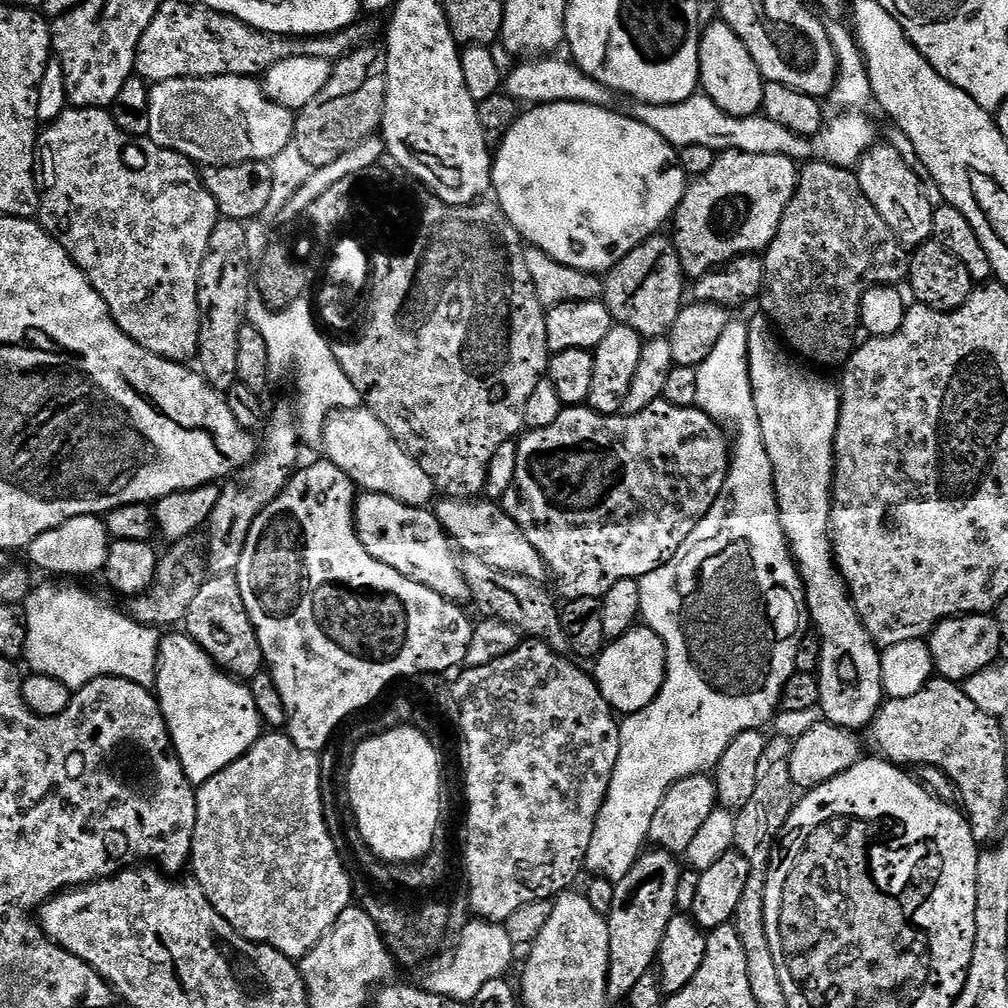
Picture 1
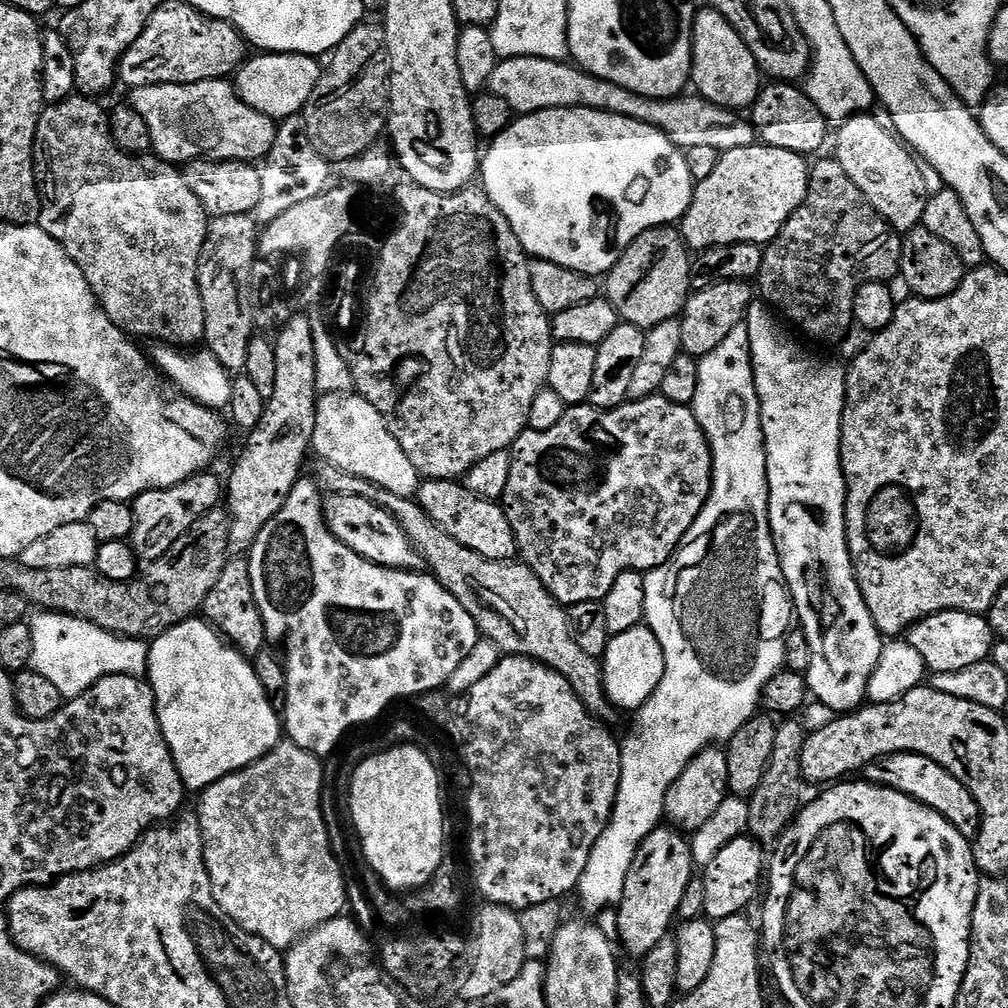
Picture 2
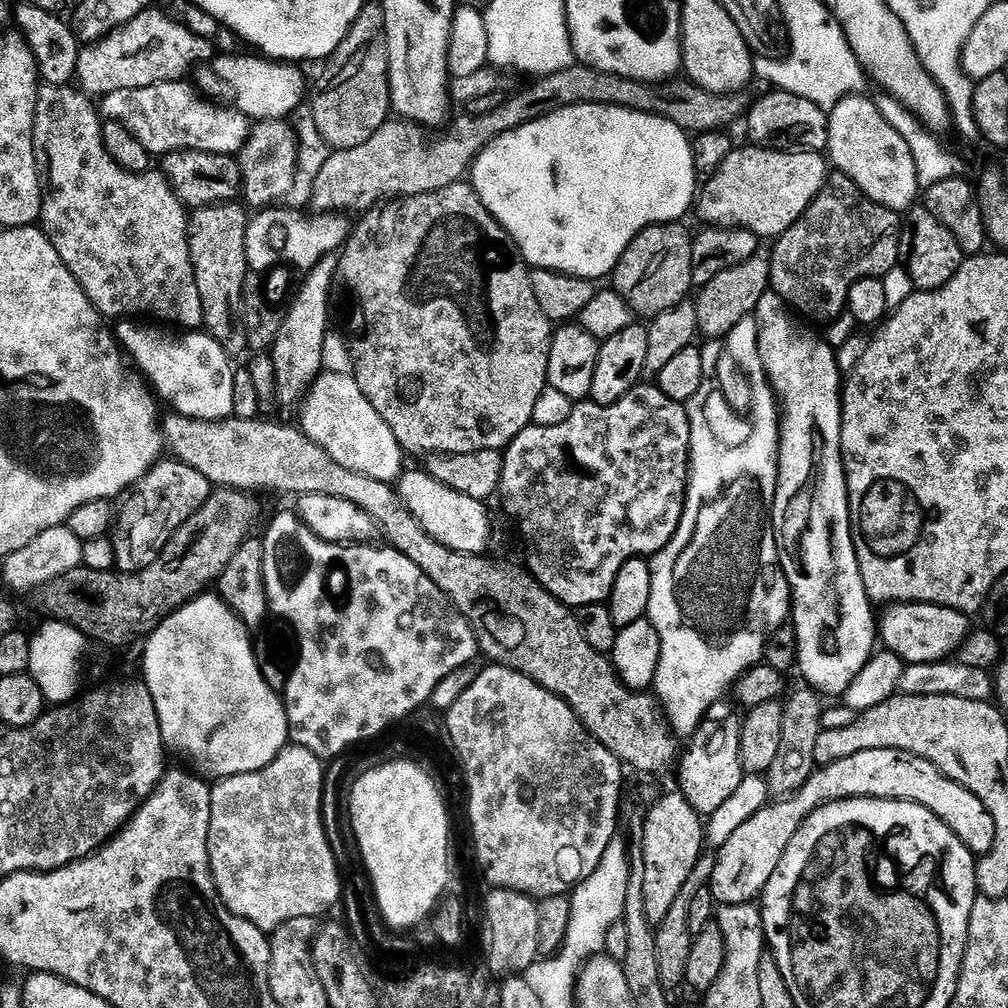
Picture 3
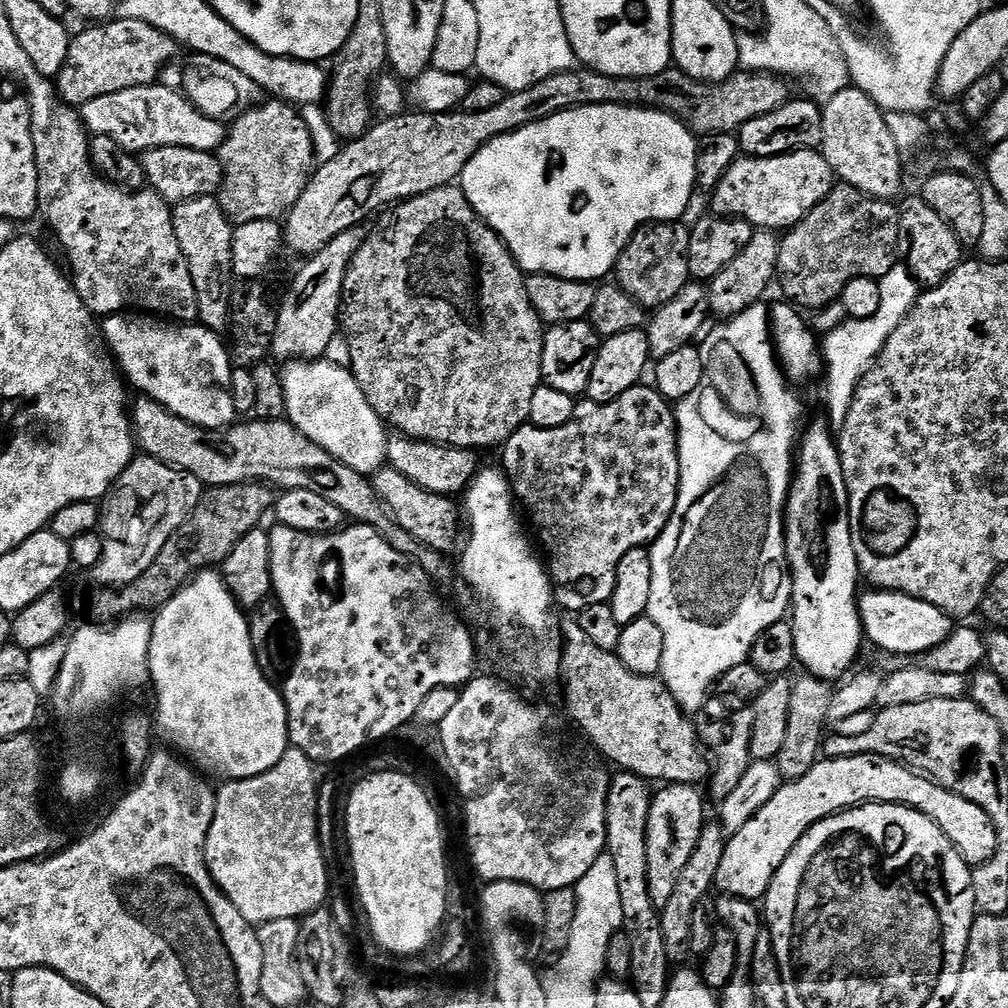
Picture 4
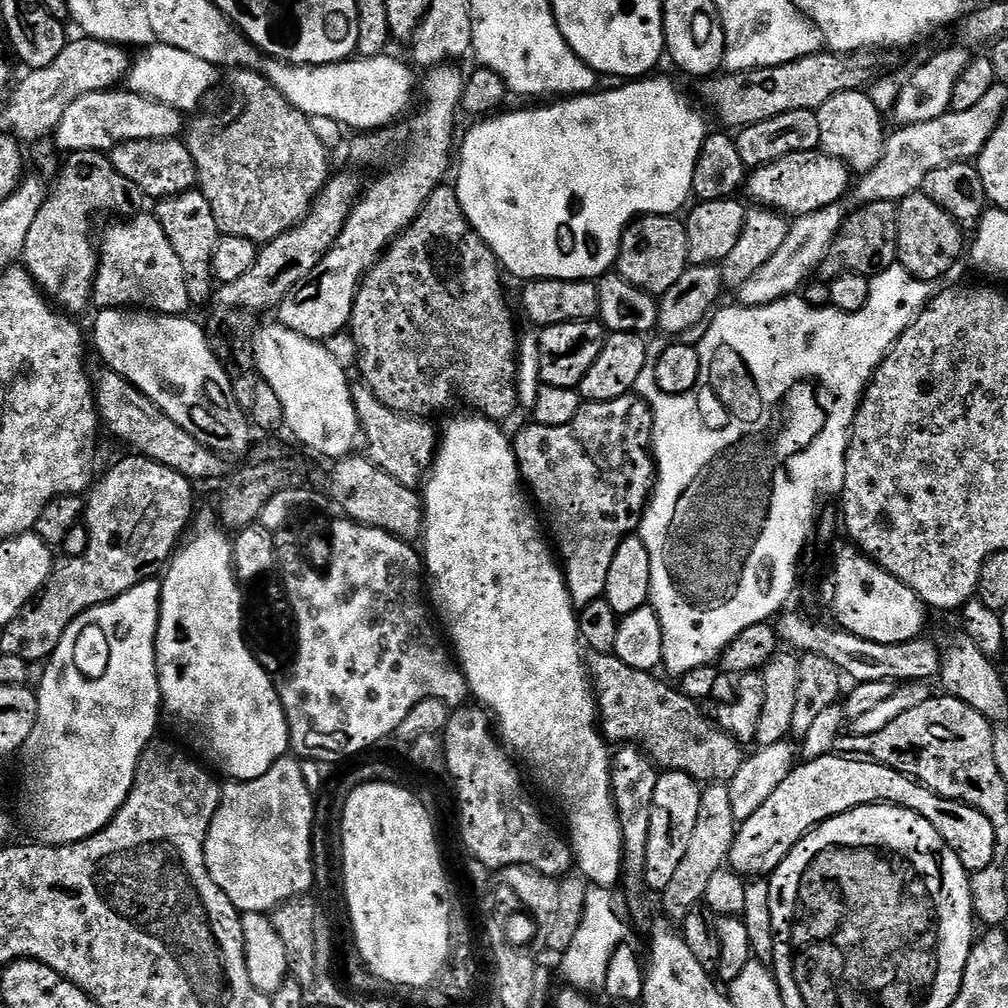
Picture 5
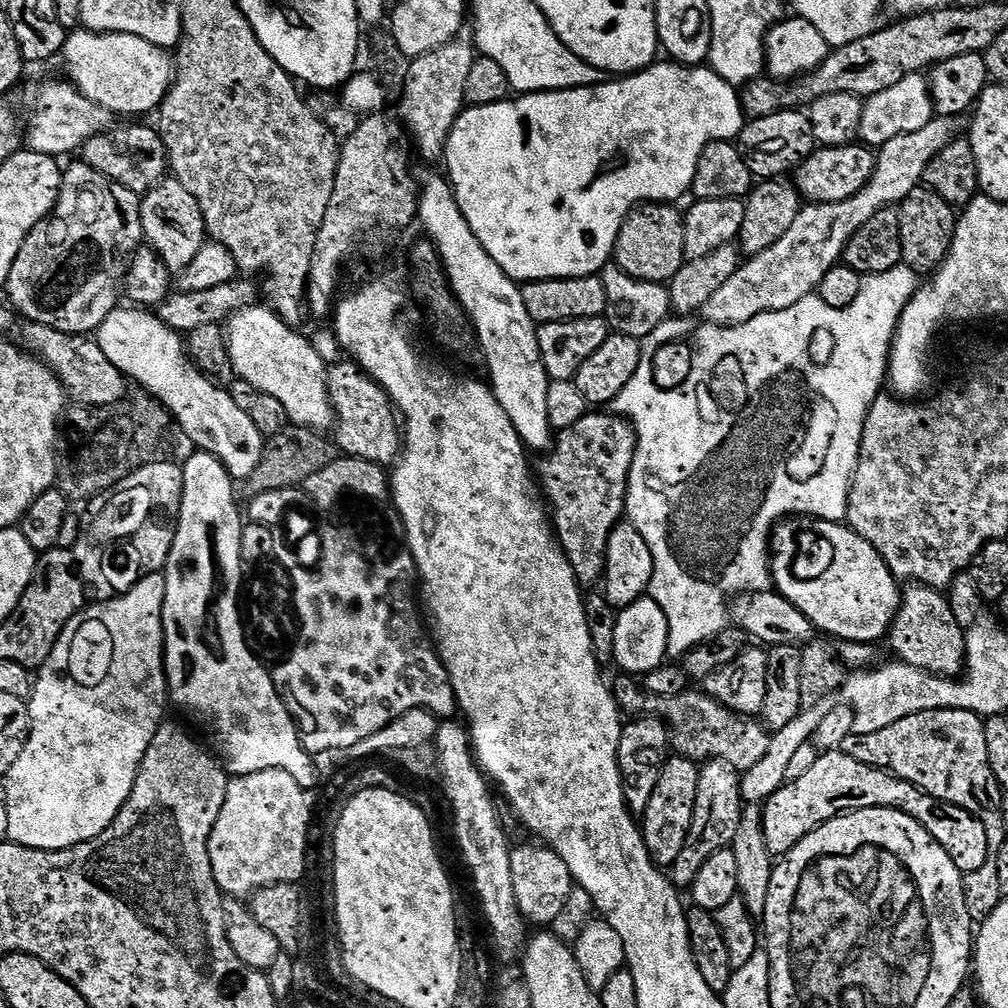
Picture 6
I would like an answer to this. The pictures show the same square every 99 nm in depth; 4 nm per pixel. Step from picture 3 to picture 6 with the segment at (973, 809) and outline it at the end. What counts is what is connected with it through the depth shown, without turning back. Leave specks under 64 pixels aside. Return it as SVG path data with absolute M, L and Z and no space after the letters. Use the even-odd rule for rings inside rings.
M839 750L817 755L814 766L808 773L802 774L802 778L797 780L787 781L772 797L764 801L762 811L766 846L772 851L773 857L782 858L794 846L798 846L798 842L802 842L802 838L806 838L827 820L832 820L835 816L842 816L846 812L857 812L863 808L896 808L899 812L905 812L910 818L914 818L952 855L954 866L958 866L961 874L980 871L986 866L987 855L990 854L986 829L974 814L968 813L960 806L951 805L950 802L940 801L929 792L923 792L918 786L905 780L899 780L897 776L884 771L883 768L858 762Z

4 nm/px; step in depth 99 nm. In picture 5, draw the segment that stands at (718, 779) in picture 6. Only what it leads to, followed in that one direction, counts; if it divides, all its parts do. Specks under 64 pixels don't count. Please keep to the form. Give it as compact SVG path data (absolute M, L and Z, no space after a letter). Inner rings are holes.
M727 783L707 785L702 791L702 806L698 806L698 822L694 825L690 846L686 850L686 855L682 857L682 862L678 862L678 870L670 886L666 886L662 893L665 912L663 915L669 921L684 921L693 906L703 901L711 875L725 867L737 827L738 821L734 816Z

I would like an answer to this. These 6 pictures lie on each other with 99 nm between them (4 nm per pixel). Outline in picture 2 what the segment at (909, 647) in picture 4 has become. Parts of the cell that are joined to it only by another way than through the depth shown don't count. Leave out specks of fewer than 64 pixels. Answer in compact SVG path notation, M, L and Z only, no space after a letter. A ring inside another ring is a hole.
M939 612L912 625L906 633L906 639L910 646L914 646L914 650L918 650L918 654L922 654L925 669L929 673L935 674L966 670L966 666L974 666L978 662L989 659L992 655L994 633L983 615L975 612Z

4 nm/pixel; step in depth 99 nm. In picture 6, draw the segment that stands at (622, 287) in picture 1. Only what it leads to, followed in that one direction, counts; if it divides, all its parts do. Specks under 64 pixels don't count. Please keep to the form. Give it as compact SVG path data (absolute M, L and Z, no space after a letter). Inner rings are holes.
M668 202L636 205L624 219L616 239L615 267L642 282L667 285L682 270L684 258L684 218L681 209Z

